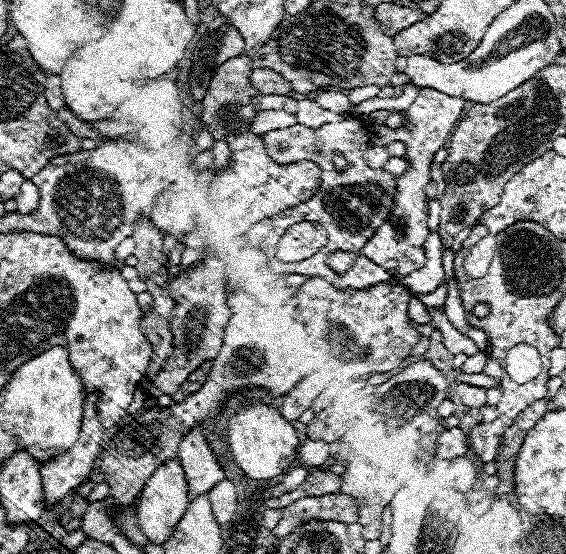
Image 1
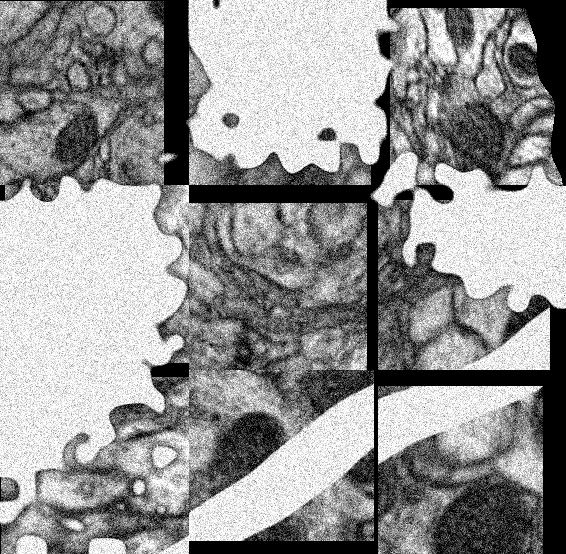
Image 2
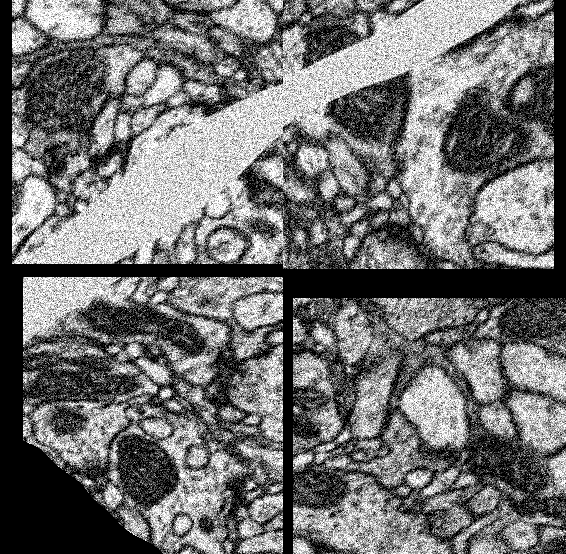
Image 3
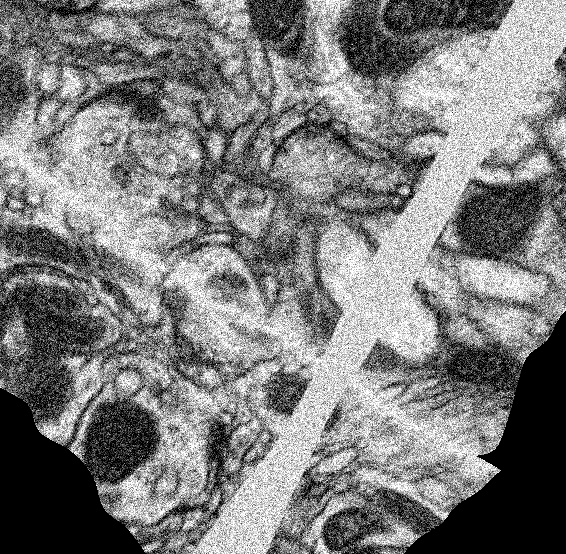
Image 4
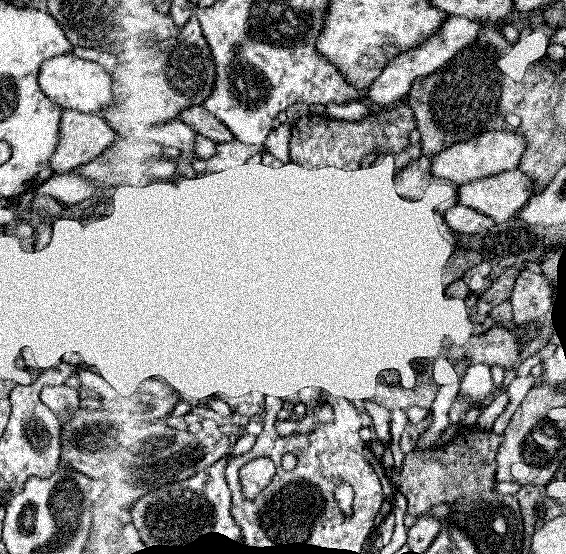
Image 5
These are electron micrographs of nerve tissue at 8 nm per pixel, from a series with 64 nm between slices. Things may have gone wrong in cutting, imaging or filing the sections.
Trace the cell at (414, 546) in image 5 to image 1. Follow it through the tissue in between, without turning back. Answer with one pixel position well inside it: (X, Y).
(564, 399)

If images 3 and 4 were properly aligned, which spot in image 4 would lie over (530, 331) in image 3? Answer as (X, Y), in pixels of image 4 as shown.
(488, 244)

